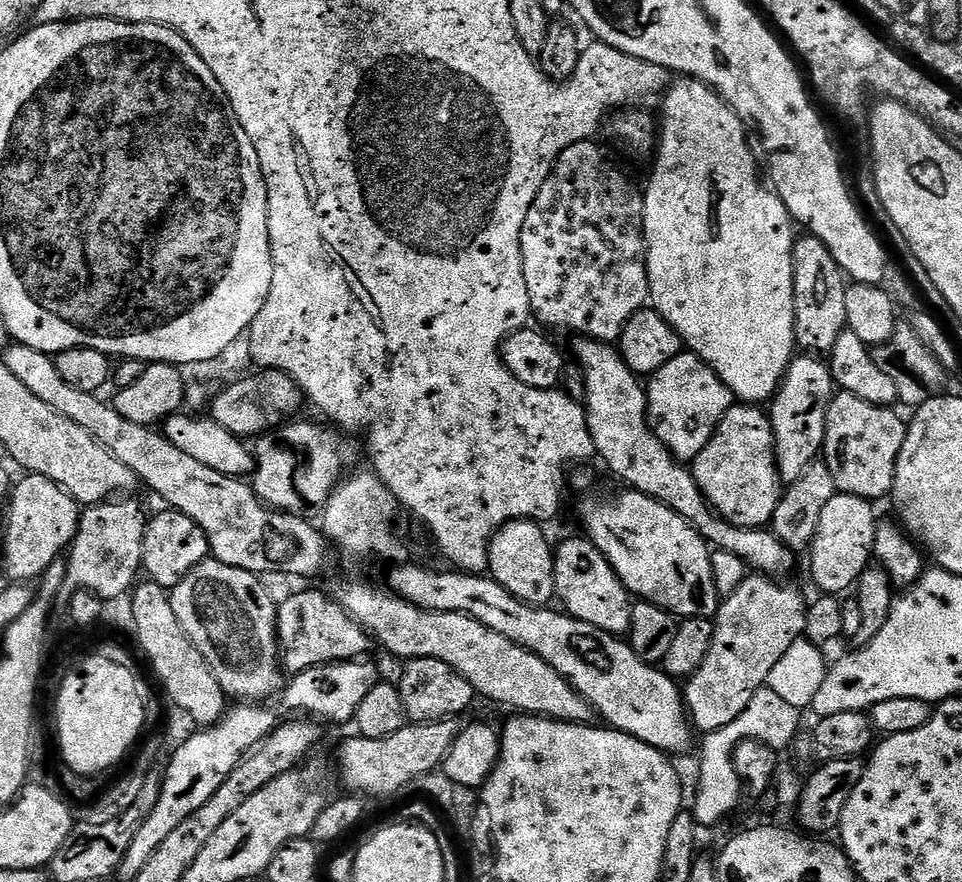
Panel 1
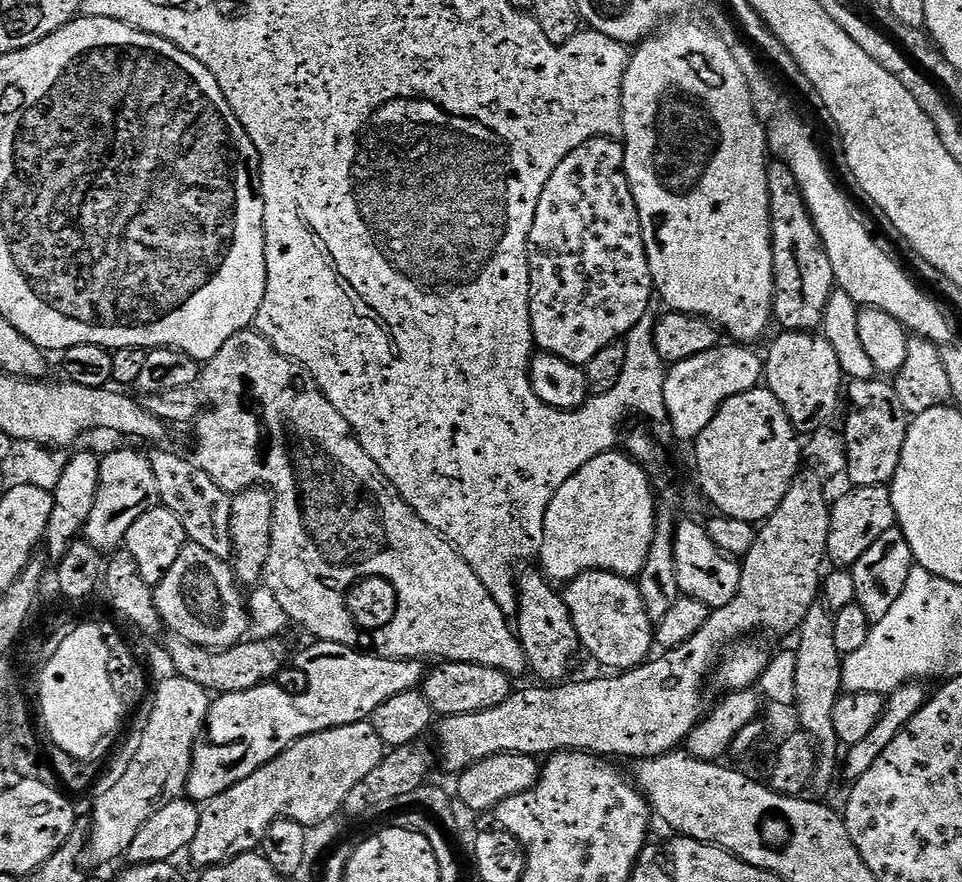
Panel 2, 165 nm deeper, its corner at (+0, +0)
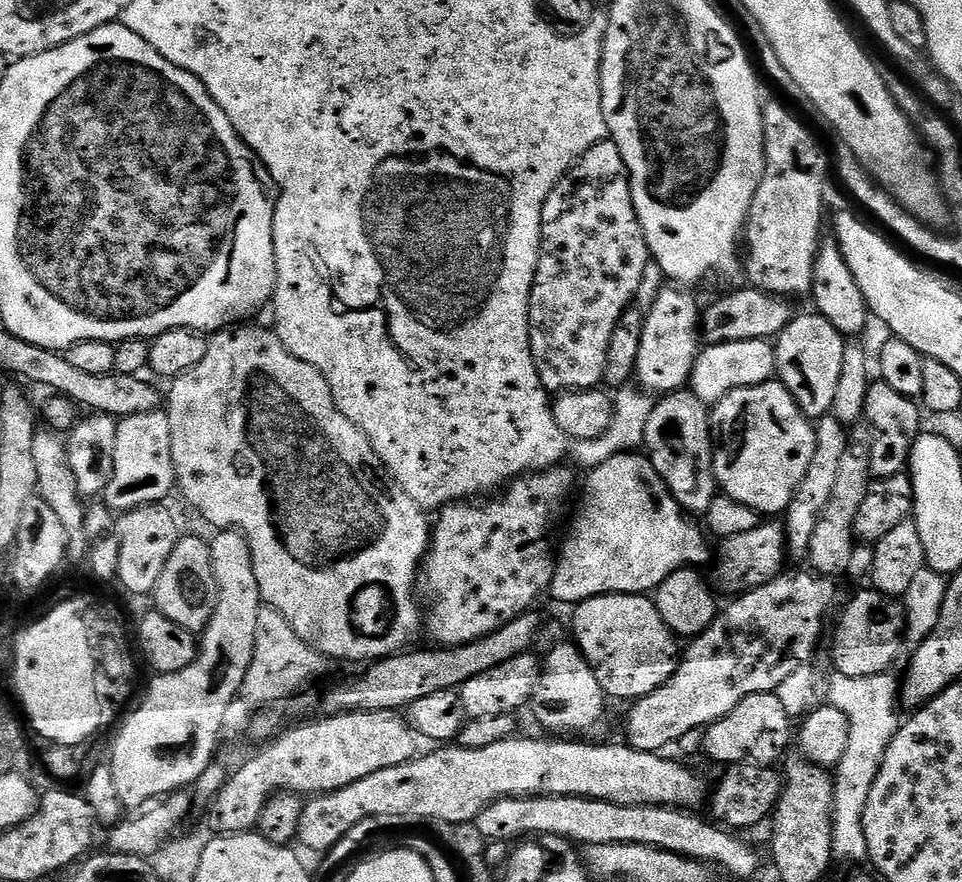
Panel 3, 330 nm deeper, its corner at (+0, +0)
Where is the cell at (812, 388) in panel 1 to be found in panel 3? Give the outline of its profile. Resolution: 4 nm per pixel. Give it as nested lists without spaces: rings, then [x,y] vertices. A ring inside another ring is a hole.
[[[793,315],[792,320],[775,337],[776,376],[790,390],[800,409],[810,418],[819,418],[831,413],[834,394],[838,391],[838,374],[842,370],[842,354],[846,338],[825,316]]]

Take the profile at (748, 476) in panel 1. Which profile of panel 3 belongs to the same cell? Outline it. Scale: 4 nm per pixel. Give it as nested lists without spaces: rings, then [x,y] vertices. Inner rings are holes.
[[[773,378],[765,384],[739,388],[723,396],[710,415],[714,445],[712,465],[719,491],[744,506],[750,506],[750,510],[759,512],[764,518],[776,518],[787,512],[802,478],[806,478],[806,470],[810,470],[810,458],[814,458],[816,449],[813,421],[800,409],[788,387]]]

